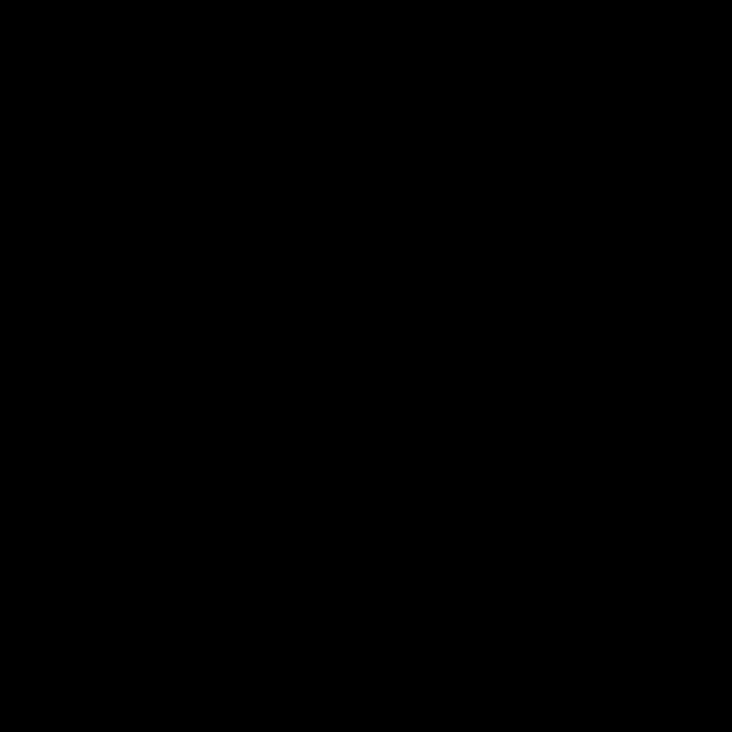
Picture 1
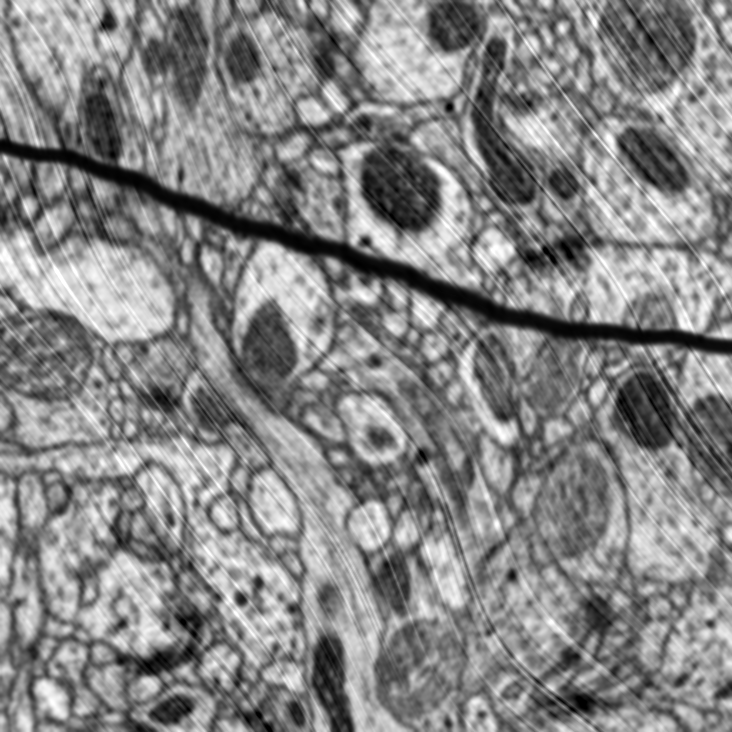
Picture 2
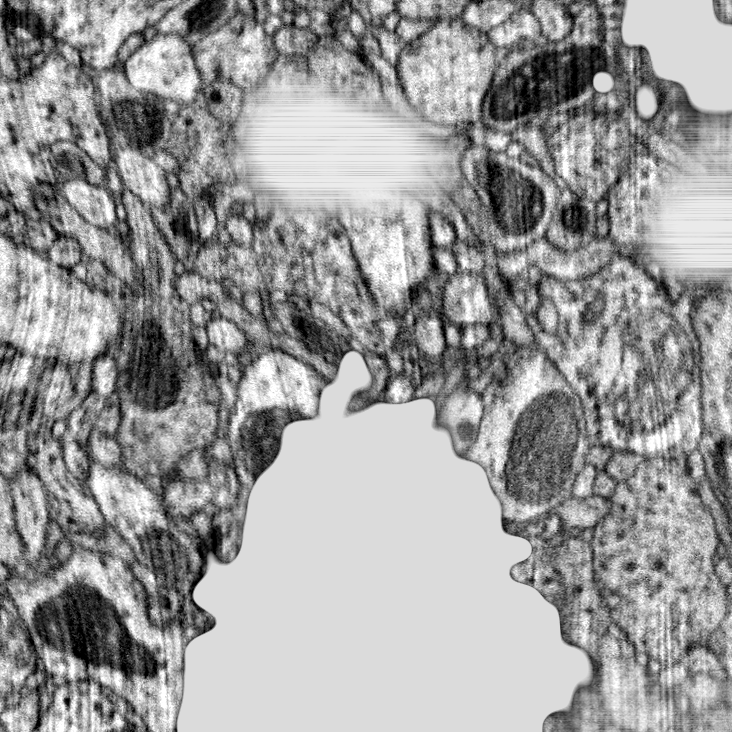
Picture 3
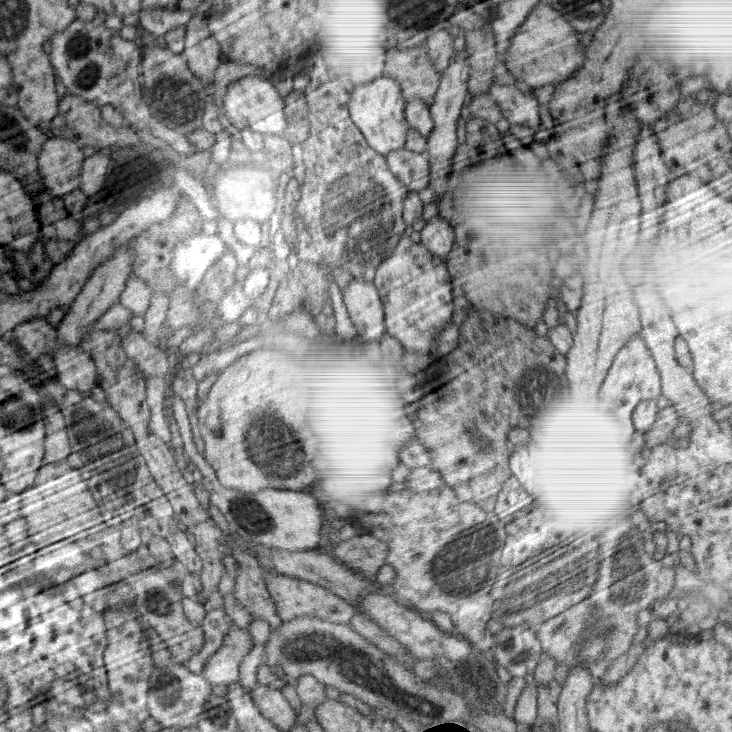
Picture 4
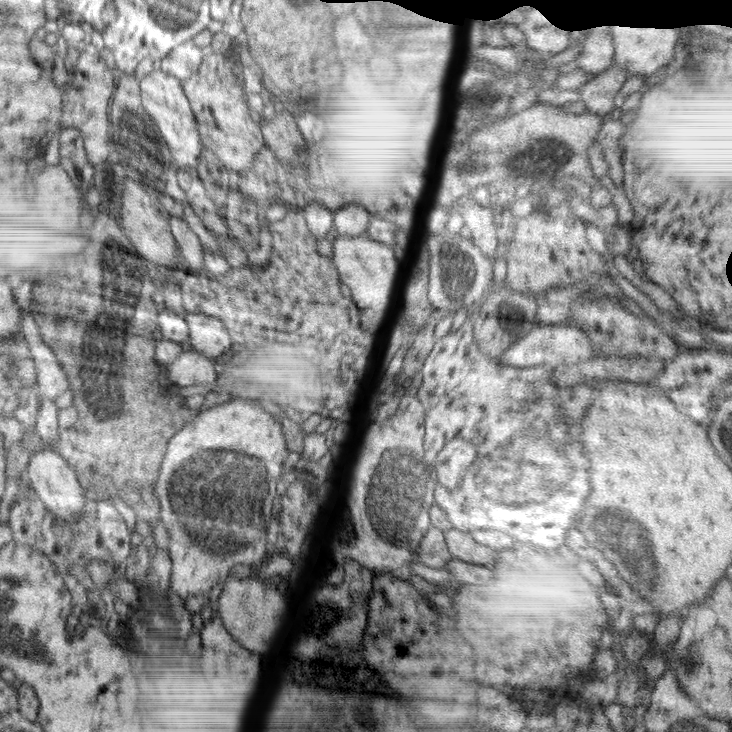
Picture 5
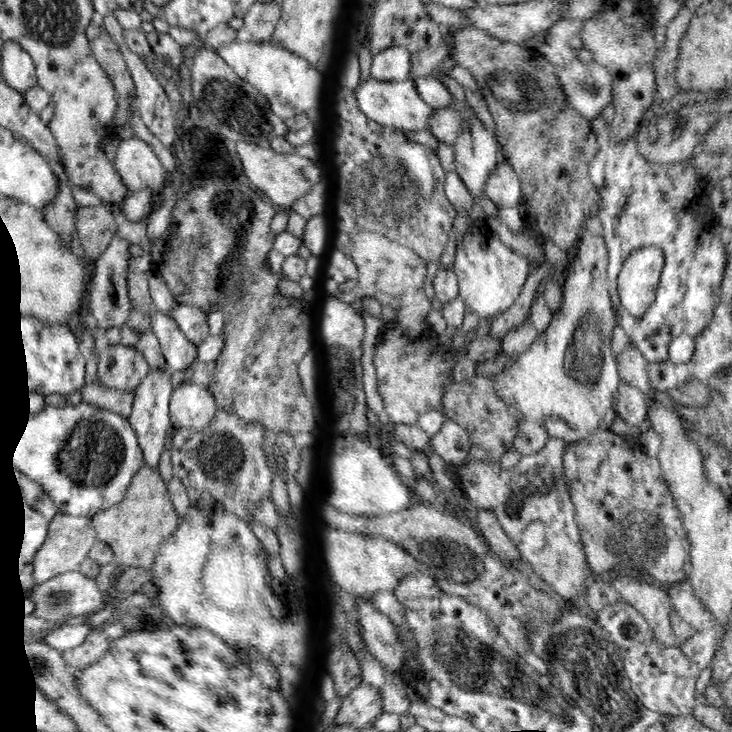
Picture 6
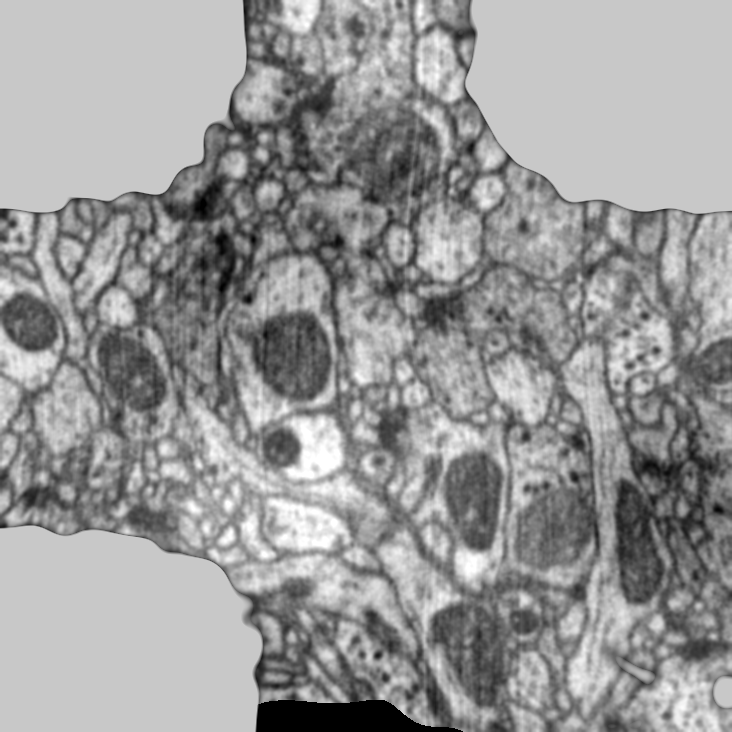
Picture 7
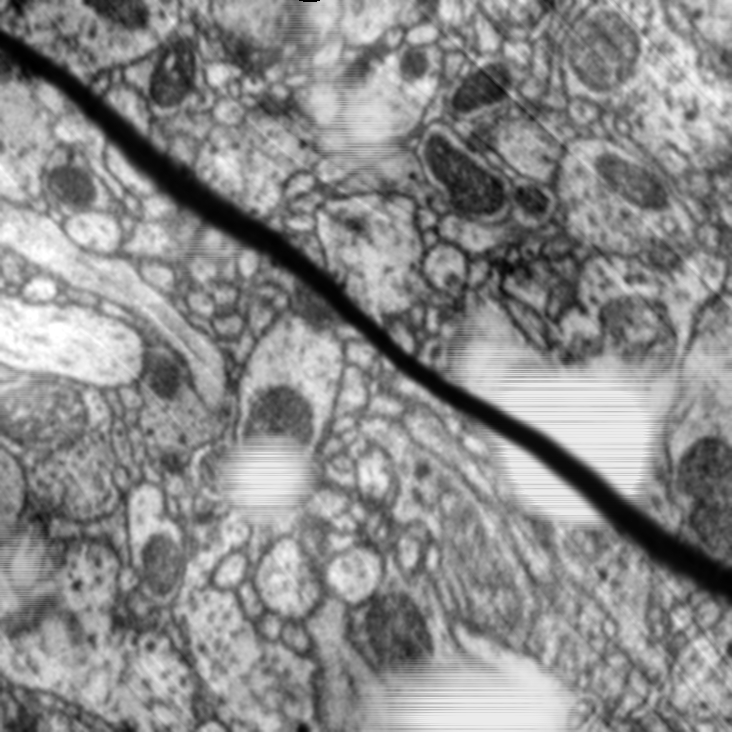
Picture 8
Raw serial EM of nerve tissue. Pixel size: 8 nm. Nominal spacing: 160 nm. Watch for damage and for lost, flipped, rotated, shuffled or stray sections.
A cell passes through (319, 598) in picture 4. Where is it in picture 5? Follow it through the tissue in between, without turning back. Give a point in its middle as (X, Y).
(230, 670)

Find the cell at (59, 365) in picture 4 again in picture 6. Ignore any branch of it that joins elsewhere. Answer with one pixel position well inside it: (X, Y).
(188, 404)

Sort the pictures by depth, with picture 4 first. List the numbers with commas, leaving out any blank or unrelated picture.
4, 7, 6, 5, 3, 8, 2

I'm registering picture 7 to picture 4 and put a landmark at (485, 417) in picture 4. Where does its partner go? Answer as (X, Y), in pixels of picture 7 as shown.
(478, 341)

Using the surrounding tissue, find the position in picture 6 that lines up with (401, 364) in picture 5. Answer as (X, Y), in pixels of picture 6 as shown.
(550, 192)

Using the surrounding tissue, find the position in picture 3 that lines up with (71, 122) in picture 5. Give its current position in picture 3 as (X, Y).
(61, 131)

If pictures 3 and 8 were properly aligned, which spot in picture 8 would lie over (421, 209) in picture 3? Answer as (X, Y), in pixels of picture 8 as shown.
(388, 208)

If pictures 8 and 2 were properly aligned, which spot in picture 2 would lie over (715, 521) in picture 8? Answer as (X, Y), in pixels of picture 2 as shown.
(728, 453)

